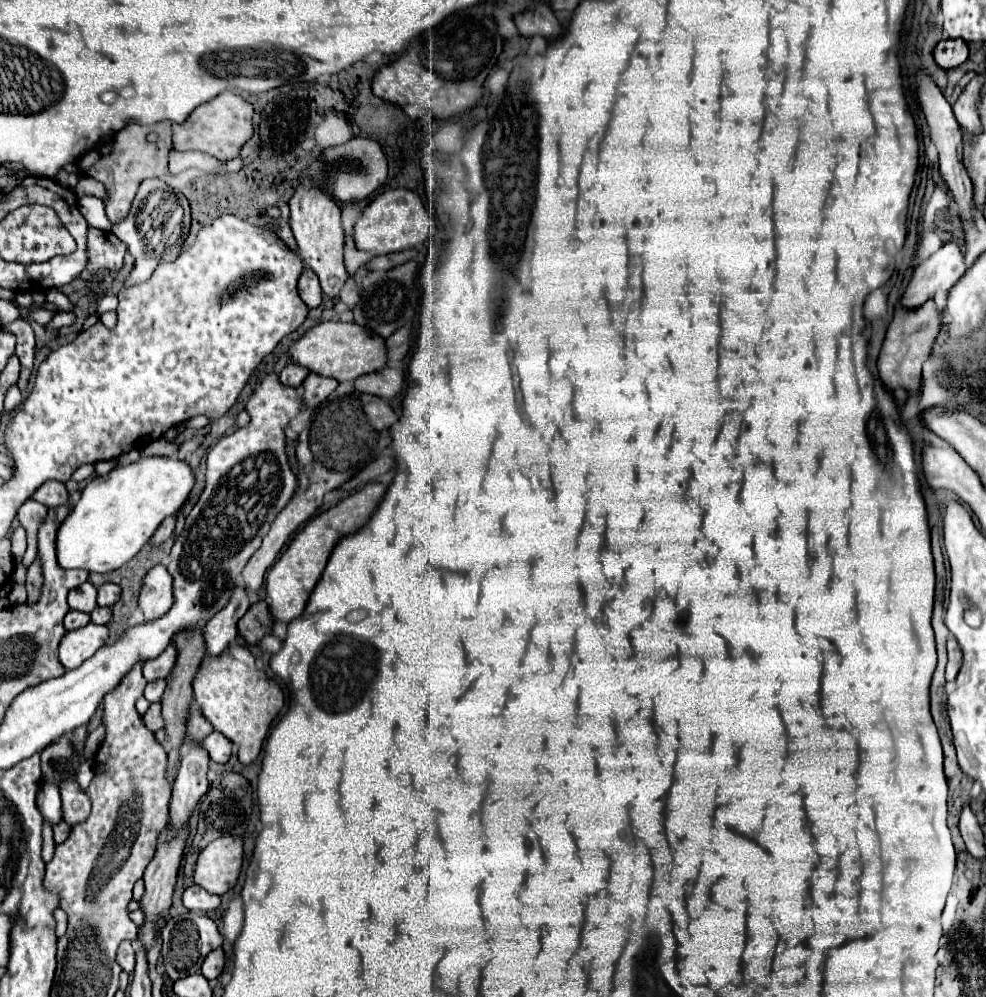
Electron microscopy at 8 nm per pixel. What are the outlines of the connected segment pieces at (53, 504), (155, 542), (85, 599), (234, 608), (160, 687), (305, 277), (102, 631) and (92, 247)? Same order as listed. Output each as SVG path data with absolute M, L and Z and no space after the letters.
M52 480L52 482L42 484L42 488L38 488L32 498L42 502L48 508L58 508L58 506L70 506L72 508L70 498L68 498L68 490L66 490L66 486L62 482Z
M168 516L162 524L160 524L160 528L154 532L154 536L150 538L150 546L154 548L154 546L160 546L160 544L164 544L170 536L172 536L172 530L174 530L174 524L176 524L176 516Z
M84 582L82 586L70 590L68 594L68 604L72 610L82 610L82 612L92 612L98 604L96 604L96 596L98 590L96 586L92 586L90 582Z
M236 588L232 594L228 606L220 610L204 628L204 640L206 640L206 650L210 656L220 656L226 646L236 642L238 628L236 622L248 612L250 600L244 588Z
M154 680L154 682L150 682L150 684L146 686L144 698L150 700L150 702L158 702L158 700L162 698L164 688L166 688L166 680Z
M304 268L304 272L300 274L298 292L300 292L300 298L306 302L308 308L320 306L320 302L322 302L320 280L318 280L318 276L314 276L314 272L310 268Z
M86 624L84 628L76 628L66 632L66 636L60 642L60 662L66 666L66 670L78 668L86 658L94 656L100 646L104 646L108 640L108 628Z
M88 226L88 264L78 278L90 280L100 270L118 272L124 264L124 254L128 252L126 244L114 234Z

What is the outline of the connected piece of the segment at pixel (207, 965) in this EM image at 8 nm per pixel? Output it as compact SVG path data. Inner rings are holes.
M216 948L214 952L210 952L210 956L206 956L206 960L202 964L202 974L208 980L214 980L222 974L222 970L224 970L224 950Z

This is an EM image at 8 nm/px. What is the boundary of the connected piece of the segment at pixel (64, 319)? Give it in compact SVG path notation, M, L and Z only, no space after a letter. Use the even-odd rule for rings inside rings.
M60 312L60 314L56 314L54 318L52 318L52 322L48 324L50 328L62 328L62 326L70 326L70 324L74 324L74 320L76 320L76 316L72 314L72 312Z

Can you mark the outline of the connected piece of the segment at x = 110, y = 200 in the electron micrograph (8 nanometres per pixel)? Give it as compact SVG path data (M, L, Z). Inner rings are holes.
M164 120L158 124L150 124L150 126L140 126L140 124L130 122L116 134L116 138L112 142L112 150L106 156L100 156L86 170L86 176L94 178L106 186L108 198L104 200L104 206L106 206L106 214L112 222L120 222L122 218L126 218L130 204L134 200L134 194L144 178L162 178L168 174L168 152L170 150L172 150L170 122ZM150 132L158 134L158 140L154 144L146 142L146 134L150 134Z

